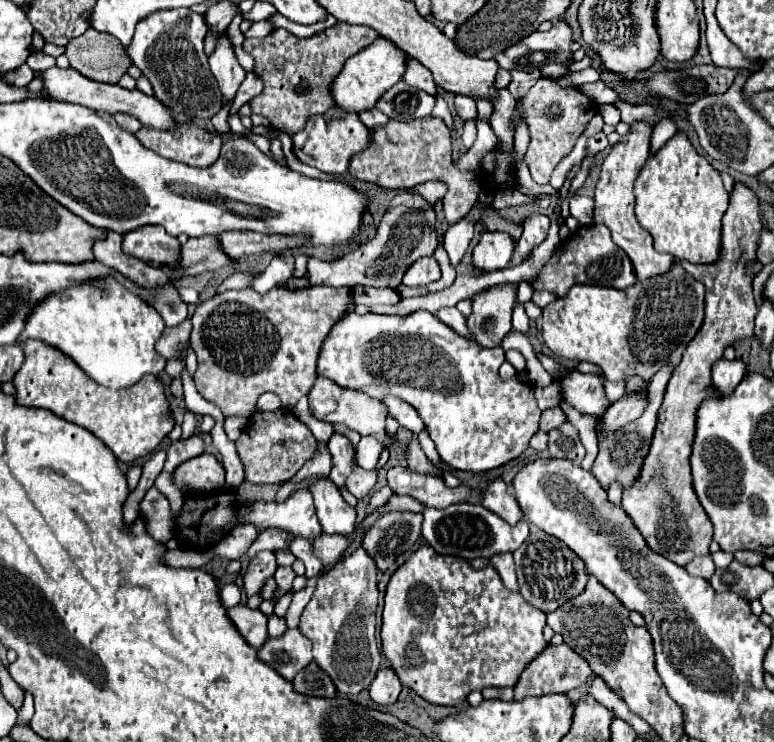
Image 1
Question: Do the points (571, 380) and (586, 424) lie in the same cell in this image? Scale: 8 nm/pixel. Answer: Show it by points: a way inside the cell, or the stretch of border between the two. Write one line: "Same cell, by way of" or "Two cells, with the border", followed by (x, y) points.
Two cells, with the border (560, 403), (573, 407), (575, 410), (578, 410), (580, 413), (582, 413), (582, 415), (594, 414), (601, 416)

